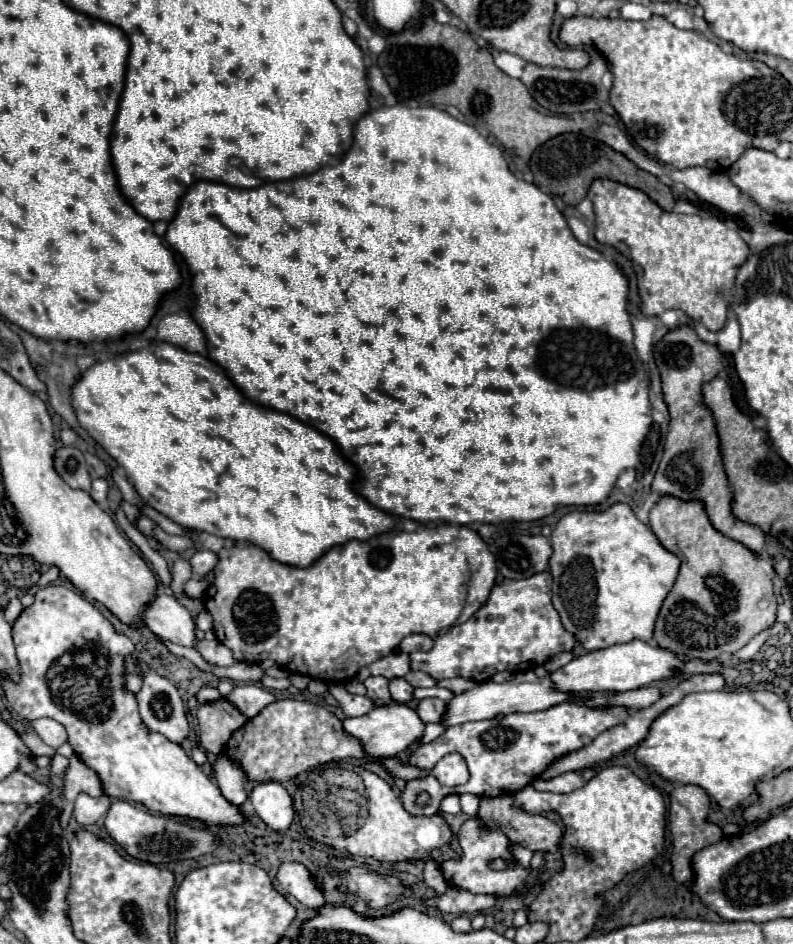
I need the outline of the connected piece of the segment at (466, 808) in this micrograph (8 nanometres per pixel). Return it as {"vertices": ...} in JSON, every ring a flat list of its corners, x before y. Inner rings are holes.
{"vertices":[[461,794,461,808,465,814,469,816,475,816,477,810,479,810,479,796,473,796,473,794]]}

